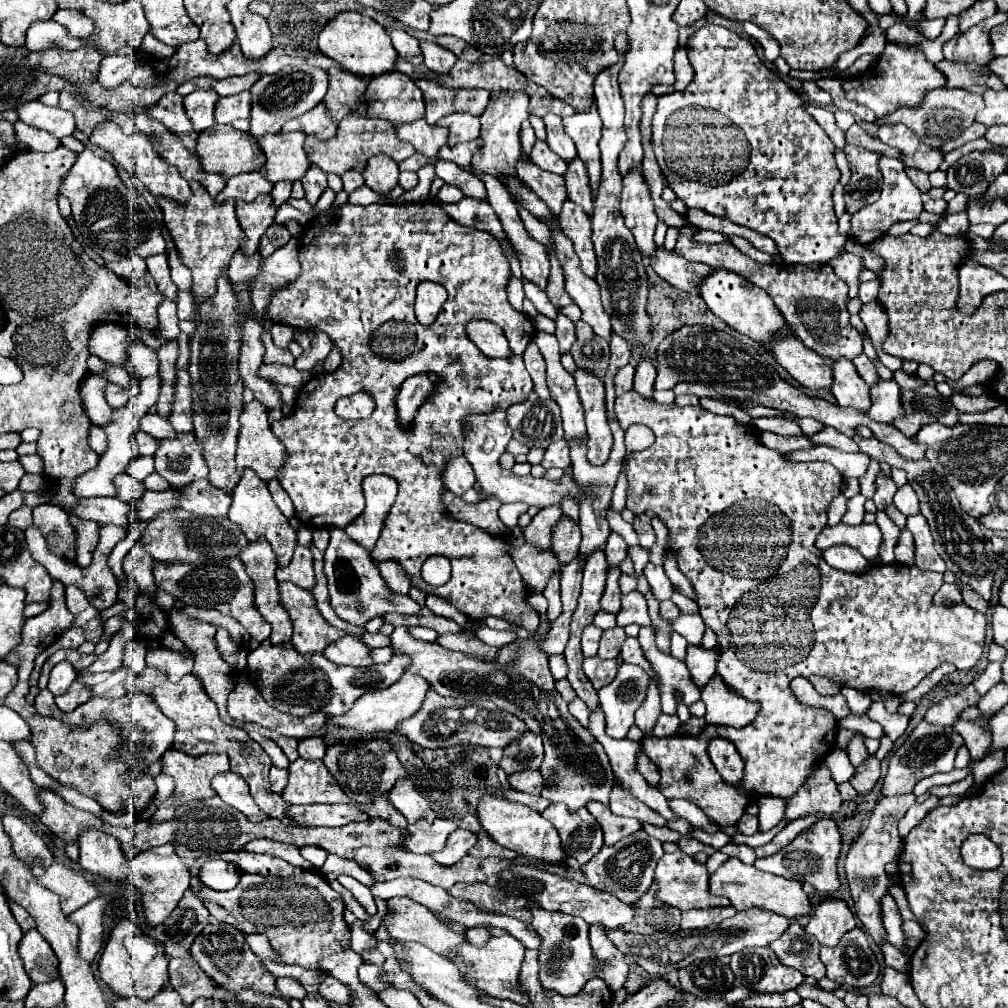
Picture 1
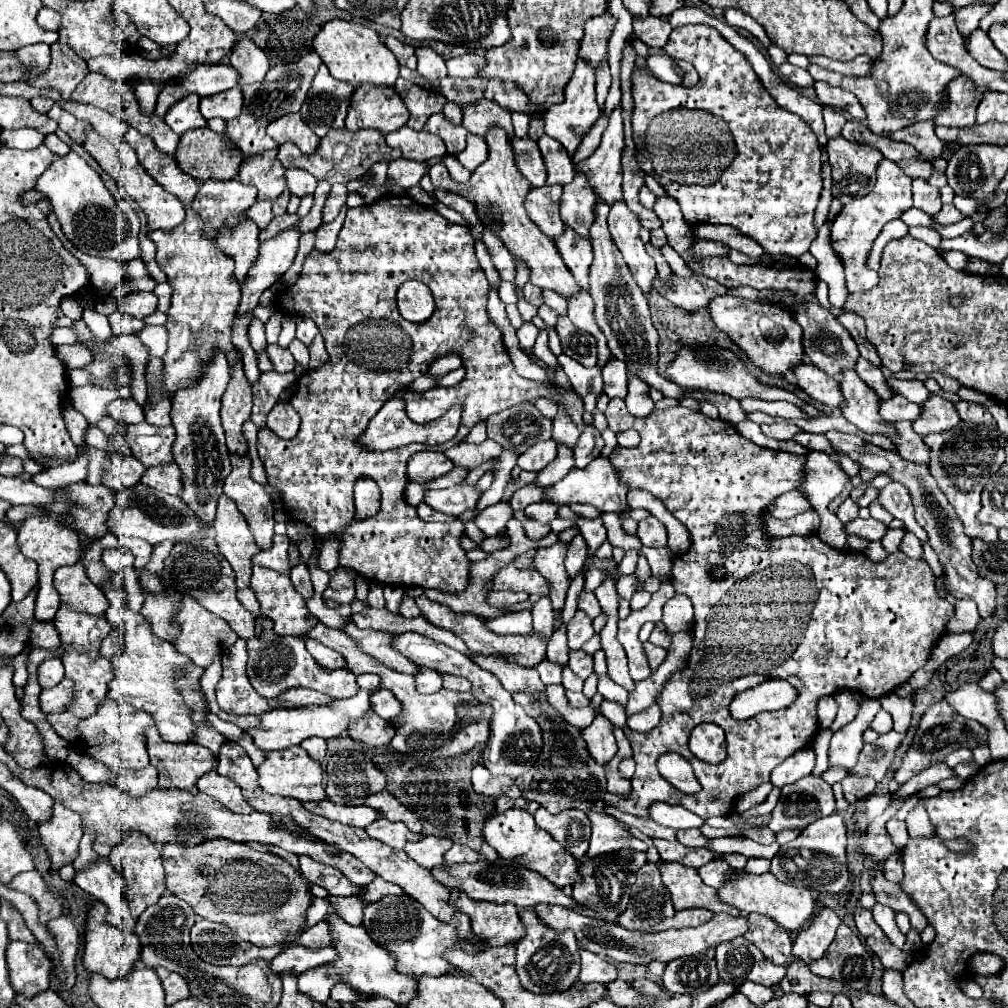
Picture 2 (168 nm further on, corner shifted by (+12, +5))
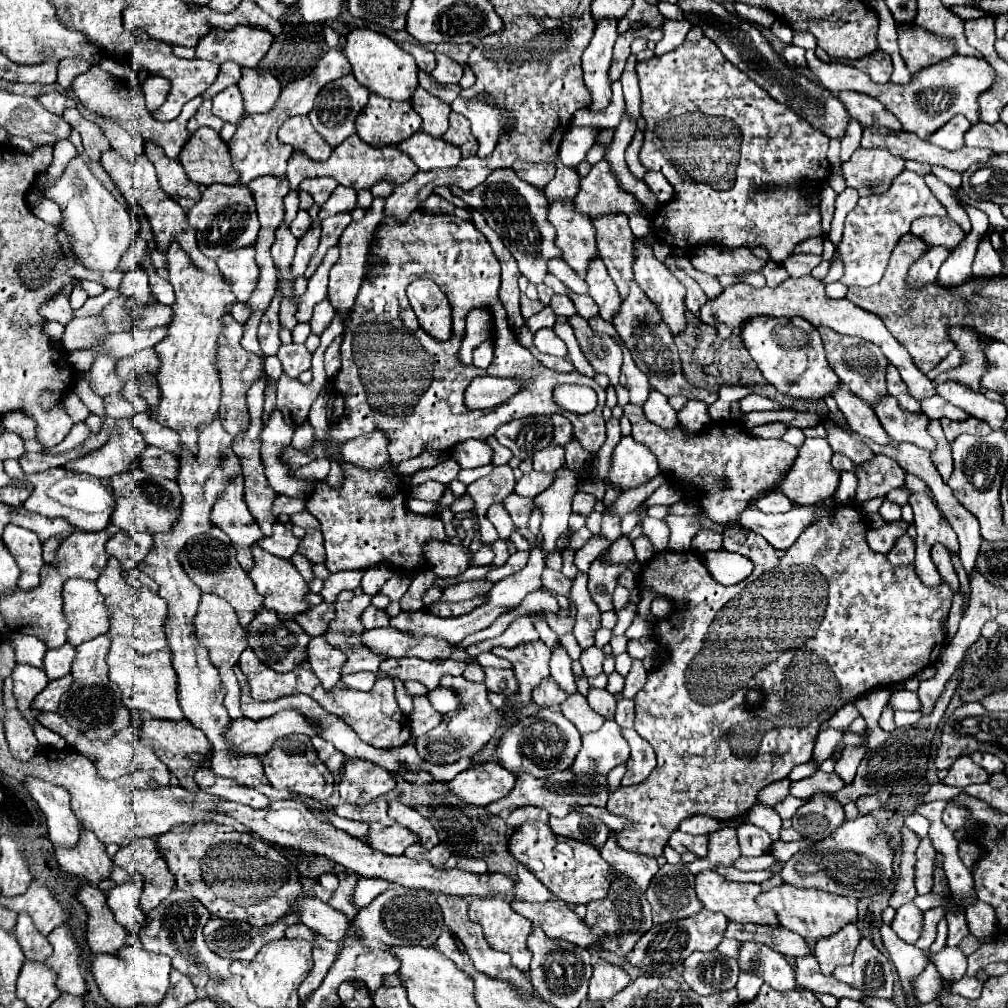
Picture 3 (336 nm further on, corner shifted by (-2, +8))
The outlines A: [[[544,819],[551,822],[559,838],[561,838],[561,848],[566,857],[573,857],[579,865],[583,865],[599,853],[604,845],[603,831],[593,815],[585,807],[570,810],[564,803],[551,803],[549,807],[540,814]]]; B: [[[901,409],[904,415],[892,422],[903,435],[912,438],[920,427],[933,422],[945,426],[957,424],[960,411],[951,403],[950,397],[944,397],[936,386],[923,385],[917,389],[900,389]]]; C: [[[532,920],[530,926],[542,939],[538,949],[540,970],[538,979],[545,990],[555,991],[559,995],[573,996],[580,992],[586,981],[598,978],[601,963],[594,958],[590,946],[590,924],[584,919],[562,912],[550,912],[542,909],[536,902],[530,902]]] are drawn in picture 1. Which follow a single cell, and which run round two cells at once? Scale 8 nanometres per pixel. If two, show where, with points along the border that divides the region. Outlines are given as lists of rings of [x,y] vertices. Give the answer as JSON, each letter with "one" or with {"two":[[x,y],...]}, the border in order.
{"A":"one","B":"one","C":"one"}

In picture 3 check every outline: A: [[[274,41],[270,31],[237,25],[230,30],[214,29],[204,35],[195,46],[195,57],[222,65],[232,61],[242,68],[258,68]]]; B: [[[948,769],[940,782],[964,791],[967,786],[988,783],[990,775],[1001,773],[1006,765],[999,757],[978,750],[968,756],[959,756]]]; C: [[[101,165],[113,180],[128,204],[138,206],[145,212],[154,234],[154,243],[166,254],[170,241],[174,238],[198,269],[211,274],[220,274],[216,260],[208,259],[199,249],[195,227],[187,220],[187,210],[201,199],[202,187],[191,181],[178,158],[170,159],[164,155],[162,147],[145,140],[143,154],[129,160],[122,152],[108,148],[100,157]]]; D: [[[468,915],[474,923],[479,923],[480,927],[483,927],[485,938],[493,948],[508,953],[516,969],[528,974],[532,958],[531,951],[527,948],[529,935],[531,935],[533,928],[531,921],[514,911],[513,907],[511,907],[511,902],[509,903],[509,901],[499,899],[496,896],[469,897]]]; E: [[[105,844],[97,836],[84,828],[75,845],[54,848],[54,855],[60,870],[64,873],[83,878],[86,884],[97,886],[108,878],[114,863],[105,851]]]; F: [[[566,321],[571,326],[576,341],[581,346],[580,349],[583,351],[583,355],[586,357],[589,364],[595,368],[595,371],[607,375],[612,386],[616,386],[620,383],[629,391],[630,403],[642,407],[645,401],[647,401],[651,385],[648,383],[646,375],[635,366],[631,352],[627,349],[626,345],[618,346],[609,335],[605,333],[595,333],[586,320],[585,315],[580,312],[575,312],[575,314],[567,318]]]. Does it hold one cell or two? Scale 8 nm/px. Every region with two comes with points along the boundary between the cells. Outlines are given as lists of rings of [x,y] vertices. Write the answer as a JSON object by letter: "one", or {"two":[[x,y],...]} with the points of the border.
{"A":"one","B":{"two":[[967,756],[978,764],[989,775]]},"C":{"two":[[143,152],[152,163],[158,183],[162,189],[186,210]]},"D":"one","E":"one","F":{"two":[[620,346],[621,364],[620,382]]}}

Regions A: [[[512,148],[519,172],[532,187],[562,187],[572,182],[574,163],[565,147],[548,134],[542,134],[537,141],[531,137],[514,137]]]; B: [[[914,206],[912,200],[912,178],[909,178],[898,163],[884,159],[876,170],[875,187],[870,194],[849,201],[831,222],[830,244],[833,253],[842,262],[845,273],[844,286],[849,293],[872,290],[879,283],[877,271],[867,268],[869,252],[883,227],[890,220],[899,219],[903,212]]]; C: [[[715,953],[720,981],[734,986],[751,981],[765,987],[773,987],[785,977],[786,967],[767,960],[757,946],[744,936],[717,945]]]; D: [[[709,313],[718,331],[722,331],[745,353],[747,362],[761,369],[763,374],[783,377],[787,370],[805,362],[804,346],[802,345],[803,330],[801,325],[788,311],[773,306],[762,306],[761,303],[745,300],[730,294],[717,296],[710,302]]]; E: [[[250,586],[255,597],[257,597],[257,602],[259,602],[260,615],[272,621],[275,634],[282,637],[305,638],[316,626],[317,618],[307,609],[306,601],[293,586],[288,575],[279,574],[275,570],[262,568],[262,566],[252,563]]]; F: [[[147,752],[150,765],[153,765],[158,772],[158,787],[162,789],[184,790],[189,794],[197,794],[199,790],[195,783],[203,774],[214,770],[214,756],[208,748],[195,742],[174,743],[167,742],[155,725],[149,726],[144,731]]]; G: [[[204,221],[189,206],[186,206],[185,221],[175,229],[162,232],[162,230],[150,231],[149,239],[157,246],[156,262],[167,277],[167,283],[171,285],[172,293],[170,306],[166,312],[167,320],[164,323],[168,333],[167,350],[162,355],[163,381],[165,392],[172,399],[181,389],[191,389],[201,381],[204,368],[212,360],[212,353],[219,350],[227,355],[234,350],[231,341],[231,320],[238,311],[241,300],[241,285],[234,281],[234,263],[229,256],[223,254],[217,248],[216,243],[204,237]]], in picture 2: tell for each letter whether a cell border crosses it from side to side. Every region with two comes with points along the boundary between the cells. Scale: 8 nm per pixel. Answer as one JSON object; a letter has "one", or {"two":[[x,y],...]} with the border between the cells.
{"A":{"two":[[536,141],[546,170],[545,184]]},"B":"one","C":"one","D":"one","E":"one","F":"one","G":"one"}

